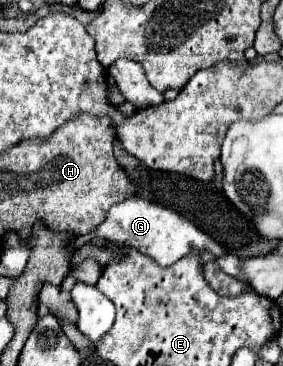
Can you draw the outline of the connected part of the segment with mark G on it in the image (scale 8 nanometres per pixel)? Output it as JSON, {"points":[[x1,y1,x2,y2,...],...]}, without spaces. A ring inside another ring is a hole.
{"points":[[127,197,123,203,111,207,107,219,103,221,103,225,99,225,99,229,95,229,93,233,77,237,67,248,74,251,94,238,107,239,107,241,115,241,119,245,135,247,137,251,151,257,153,261,157,261,163,267,173,265,175,261,179,261,181,257,193,253,193,251,199,251,199,253,209,251,215,257,221,257,225,253,223,247,215,239,205,235,191,221,187,221,185,217,175,213,173,209,161,207,161,205,151,203,147,199,141,199,141,197]]}

